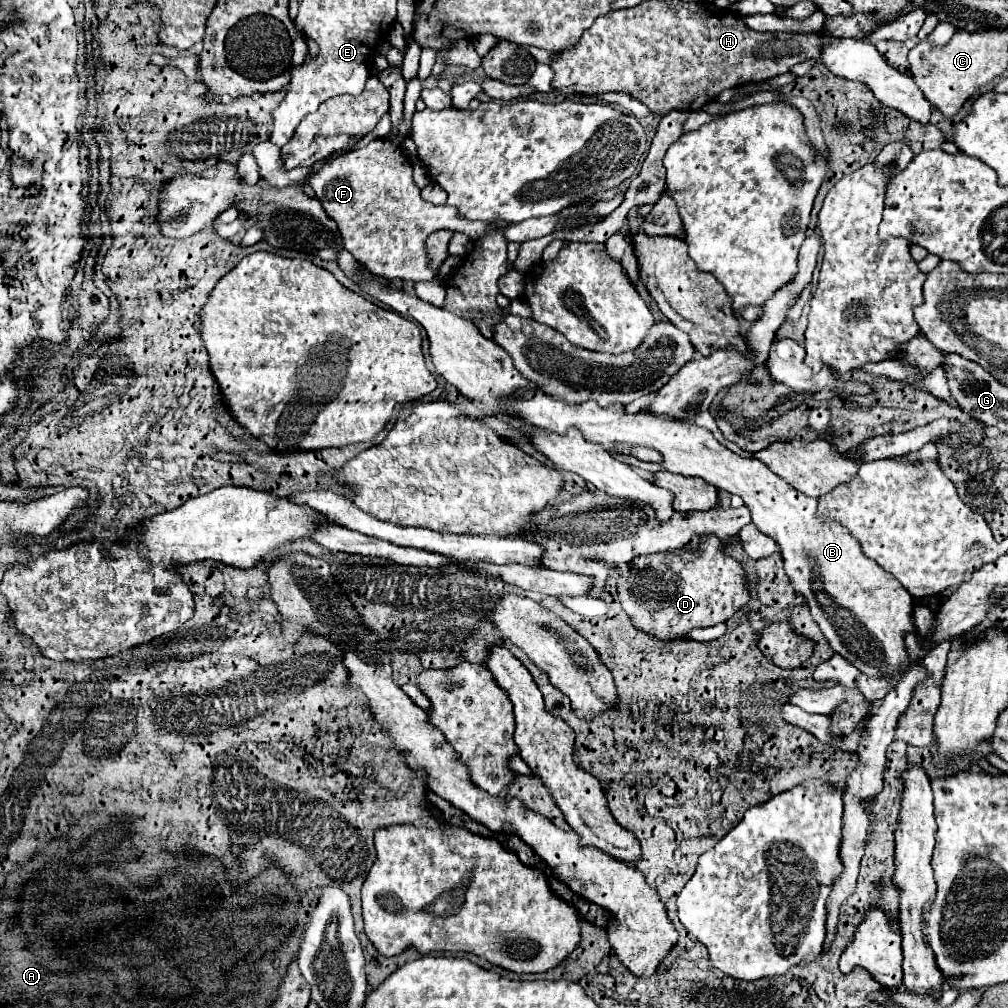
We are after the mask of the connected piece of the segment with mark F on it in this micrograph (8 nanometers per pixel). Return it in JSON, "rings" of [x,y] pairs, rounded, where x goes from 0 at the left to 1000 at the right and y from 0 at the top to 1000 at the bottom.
{"rings":[[[374,138],[366,142],[364,148],[348,150],[348,154],[336,154],[322,162],[316,170],[311,170],[309,166],[285,170],[279,162],[281,158],[277,154],[277,146],[269,140],[257,142],[251,148],[251,154],[257,162],[263,184],[285,186],[305,182],[313,189],[313,195],[318,199],[322,211],[334,221],[334,227],[340,235],[340,245],[374,273],[388,277],[394,275],[400,279],[428,279],[432,273],[424,263],[422,237],[430,229],[447,227],[457,229],[467,237],[475,237],[477,231],[485,227],[485,221],[463,219],[455,215],[448,204],[442,202],[434,205],[422,201],[410,182],[408,162],[400,156],[398,146],[386,138]]]}

